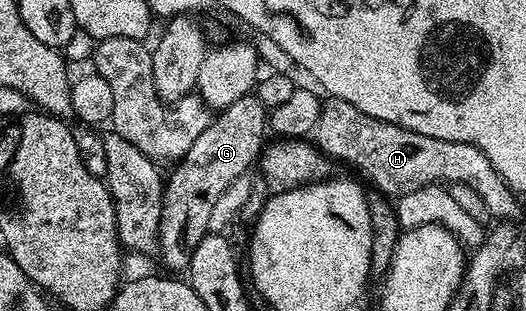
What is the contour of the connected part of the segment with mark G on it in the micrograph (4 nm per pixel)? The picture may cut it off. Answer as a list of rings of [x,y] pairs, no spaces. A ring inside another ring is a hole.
[[[255,93],[238,97],[238,101],[234,101],[217,114],[220,116],[209,127],[203,128],[201,126],[197,130],[194,145],[190,145],[188,152],[173,166],[176,168],[173,169],[172,176],[167,176],[164,185],[164,204],[162,205],[160,245],[158,248],[158,256],[160,255],[161,261],[172,270],[169,272],[187,272],[192,250],[196,248],[198,241],[202,241],[204,235],[209,234],[210,213],[214,210],[214,201],[218,201],[218,197],[222,197],[222,193],[226,193],[230,181],[248,175],[251,172],[251,167],[253,170],[254,164],[259,160],[261,150],[266,143],[264,131],[266,135],[269,130],[268,113],[269,108],[264,107],[262,101],[258,101]]]

